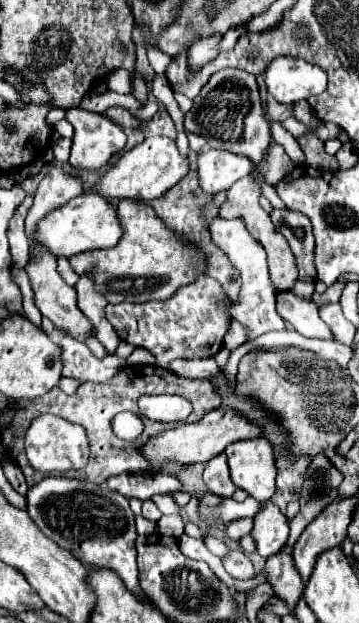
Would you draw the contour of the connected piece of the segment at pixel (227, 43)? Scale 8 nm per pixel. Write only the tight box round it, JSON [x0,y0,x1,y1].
[220,26,246,51]

